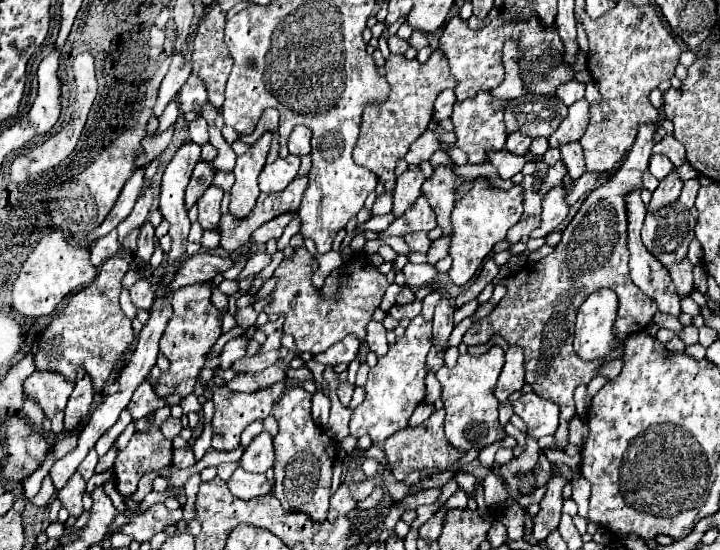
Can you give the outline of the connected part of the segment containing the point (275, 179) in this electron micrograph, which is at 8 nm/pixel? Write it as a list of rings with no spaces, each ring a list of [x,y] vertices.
[[[288,154],[286,158],[276,158],[272,164],[262,168],[258,176],[258,184],[262,192],[282,192],[298,174],[300,158]]]

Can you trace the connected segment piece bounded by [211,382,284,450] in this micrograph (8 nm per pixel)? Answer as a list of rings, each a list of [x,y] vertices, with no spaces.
[[[276,382],[274,386],[268,386],[264,390],[256,390],[253,393],[232,392],[226,386],[212,388],[212,400],[215,412],[212,417],[212,441],[214,450],[234,450],[240,446],[240,436],[244,429],[254,420],[266,418],[272,412],[274,402],[280,398],[284,390],[284,382]]]

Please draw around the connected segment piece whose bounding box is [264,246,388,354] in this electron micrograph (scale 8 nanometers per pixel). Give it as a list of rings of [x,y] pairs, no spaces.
[[[300,246],[292,258],[282,260],[282,264],[276,268],[278,284],[272,292],[274,300],[270,306],[264,308],[264,312],[276,312],[284,316],[284,332],[294,338],[296,348],[300,352],[320,354],[336,342],[344,340],[348,334],[354,334],[358,340],[364,340],[366,326],[372,320],[372,312],[380,306],[380,300],[388,288],[386,276],[380,274],[372,264],[368,264],[366,258],[354,254],[354,258],[348,264],[344,264],[342,288],[338,290],[340,300],[320,300],[318,288],[310,284],[310,262],[312,254],[304,246]]]

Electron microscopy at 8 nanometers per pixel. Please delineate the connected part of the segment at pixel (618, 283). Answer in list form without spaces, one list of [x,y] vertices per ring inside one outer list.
[[[640,126],[638,136],[630,148],[630,154],[622,166],[596,190],[588,194],[576,216],[562,232],[562,240],[554,246],[554,252],[534,264],[524,264],[516,276],[506,278],[506,296],[498,306],[480,322],[476,322],[466,334],[464,344],[484,344],[488,340],[488,324],[496,334],[500,334],[508,344],[524,348],[524,368],[526,382],[542,398],[548,398],[560,406],[560,426],[554,432],[554,448],[564,450],[568,446],[568,426],[576,414],[574,408],[574,388],[588,384],[596,376],[596,368],[602,360],[584,362],[576,356],[572,348],[574,322],[578,306],[598,288],[610,288],[618,294],[620,316],[616,320],[616,330],[620,342],[630,332],[640,332],[648,326],[656,314],[654,302],[646,298],[634,282],[630,282],[628,272],[628,218],[626,218],[626,196],[630,190],[642,188],[642,174],[648,170],[648,160],[652,156],[656,126]]]

